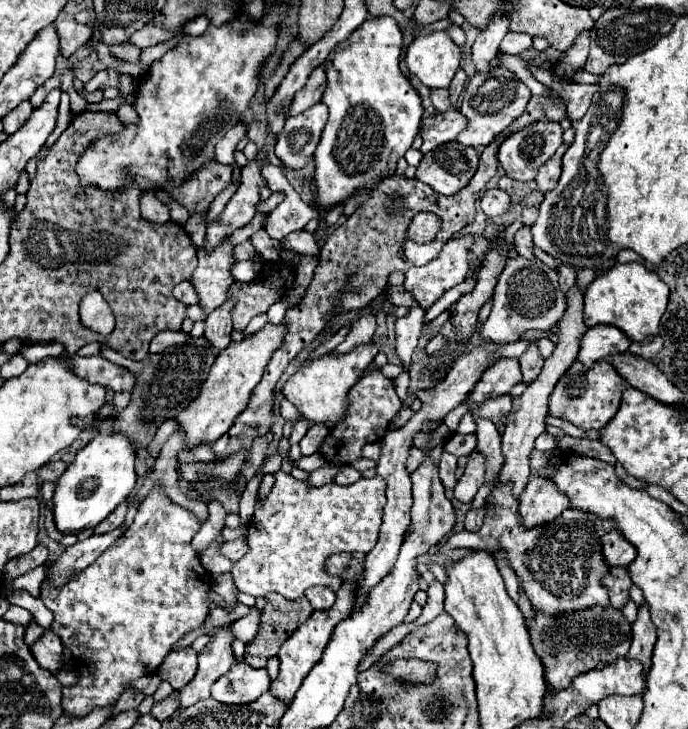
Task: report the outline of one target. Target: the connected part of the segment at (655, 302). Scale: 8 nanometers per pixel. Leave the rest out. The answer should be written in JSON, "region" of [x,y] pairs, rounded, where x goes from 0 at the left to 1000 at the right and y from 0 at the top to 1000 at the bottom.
{"region":[[[894,361],[850,399],[850,446],[894,446],[917,468],[935,468],[940,460],[958,457],[958,440],[969,427],[972,394],[958,383],[952,372],[943,372],[935,361]]]}

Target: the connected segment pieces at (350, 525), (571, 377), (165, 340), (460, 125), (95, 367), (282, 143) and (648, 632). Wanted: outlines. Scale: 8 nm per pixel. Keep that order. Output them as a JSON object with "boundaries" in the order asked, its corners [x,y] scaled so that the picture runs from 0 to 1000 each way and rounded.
{"boundaries":[[[[414,646],[397,649],[400,665],[394,676],[371,687],[371,704],[359,720],[359,745],[362,756],[356,764],[350,764],[336,786],[344,800],[344,805],[353,813],[362,813],[368,819],[385,822],[388,813],[406,813],[414,822],[438,822],[449,805],[478,805],[481,811],[493,811],[499,802],[499,794],[490,789],[478,789],[472,783],[472,770],[487,759],[536,759],[551,737],[554,723],[554,704],[560,695],[560,657],[551,652],[539,657],[522,657],[513,665],[496,668],[490,663],[475,663],[469,668],[455,668],[446,660],[435,660],[426,652]]],[[[836,495],[813,520],[810,531],[798,545],[798,569],[821,575],[847,591],[876,588],[897,567],[908,528],[911,525],[882,495],[868,495],[862,503],[850,503],[844,495]]],[[[237,454],[237,457],[228,457],[222,465],[219,465],[219,476],[217,476],[217,481],[219,484],[234,484],[237,479],[243,479],[243,476],[249,476],[249,473],[254,473],[254,471],[266,471],[272,465],[272,460],[269,457],[263,457],[263,454]]],[[[653,150],[647,155],[635,155],[629,160],[615,163],[612,169],[612,188],[615,188],[615,202],[612,210],[624,210],[641,196],[661,193],[664,185],[679,177],[682,166],[676,158],[670,158],[667,150]]],[[[106,490],[106,506],[112,514],[126,517],[132,525],[144,525],[164,536],[193,536],[196,514],[182,503],[167,501],[150,490]]],[[[458,141],[446,152],[417,160],[408,188],[403,188],[400,213],[423,232],[438,232],[455,213],[467,180],[475,169],[475,144]]],[[[935,830],[929,835],[929,844],[920,855],[920,879],[917,879],[917,890],[908,898],[908,904],[923,904],[935,912],[935,926],[943,923],[946,915],[946,901],[949,901],[949,890],[952,890],[952,863],[949,855],[943,849],[943,835]]]]}

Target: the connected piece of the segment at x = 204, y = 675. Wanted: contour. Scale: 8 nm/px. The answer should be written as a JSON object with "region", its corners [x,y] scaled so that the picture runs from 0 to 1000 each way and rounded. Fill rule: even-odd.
{"region":[[[324,857],[315,863],[313,871],[307,871],[307,879],[301,882],[301,888],[289,896],[289,918],[286,926],[281,929],[281,934],[260,948],[260,962],[263,970],[281,967],[298,956],[304,956],[304,945],[307,940],[333,920],[333,915],[342,909],[339,901],[339,879],[342,879],[342,868],[336,863],[336,857]]]}

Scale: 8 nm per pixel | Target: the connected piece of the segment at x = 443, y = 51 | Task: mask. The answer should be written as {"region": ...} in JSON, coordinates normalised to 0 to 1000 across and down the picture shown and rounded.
{"region":[[[632,43],[618,51],[606,51],[589,70],[589,86],[600,103],[612,108],[624,122],[653,119],[664,92],[670,70],[647,43]]]}

